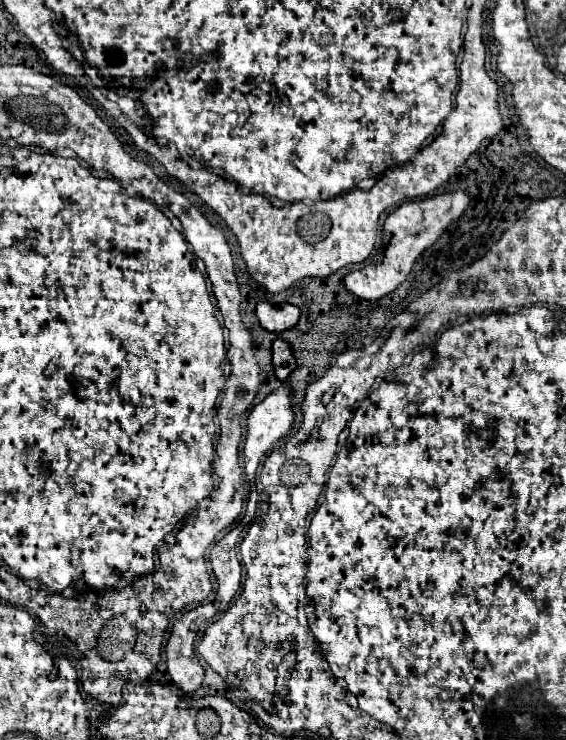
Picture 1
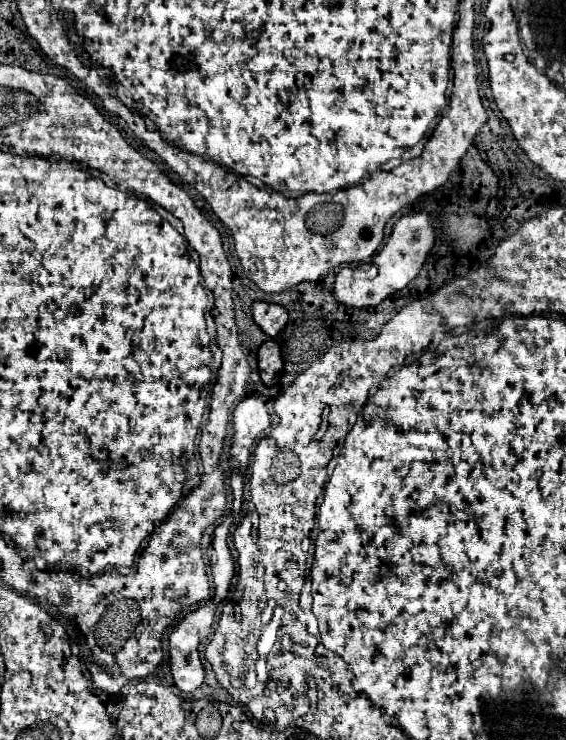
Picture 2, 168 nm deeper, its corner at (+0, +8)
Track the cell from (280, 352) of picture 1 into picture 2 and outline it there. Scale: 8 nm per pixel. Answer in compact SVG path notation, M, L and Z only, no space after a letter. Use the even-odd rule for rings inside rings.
M269 339L259 347L257 353L259 359L259 371L261 371L261 381L267 387L273 387L281 379L283 373L283 357L281 357L281 347L277 341Z

